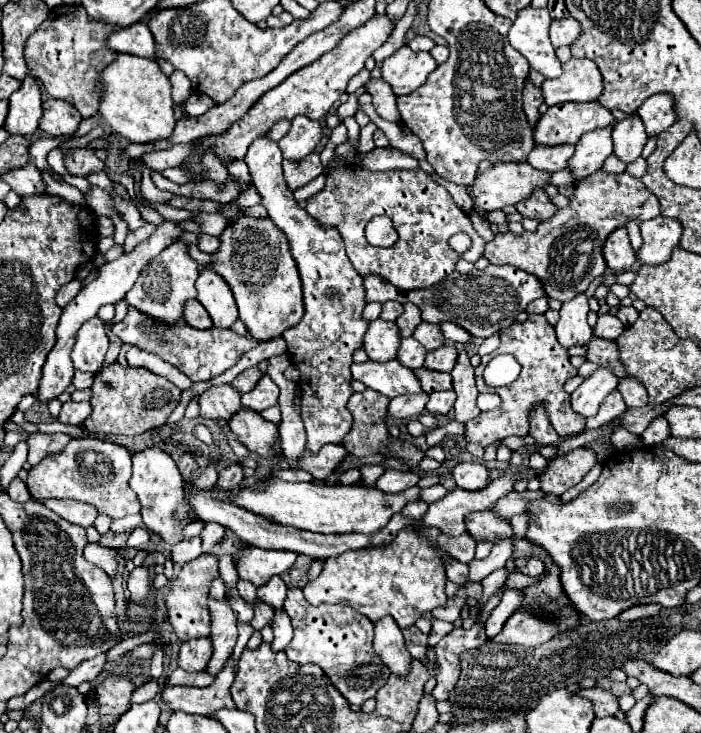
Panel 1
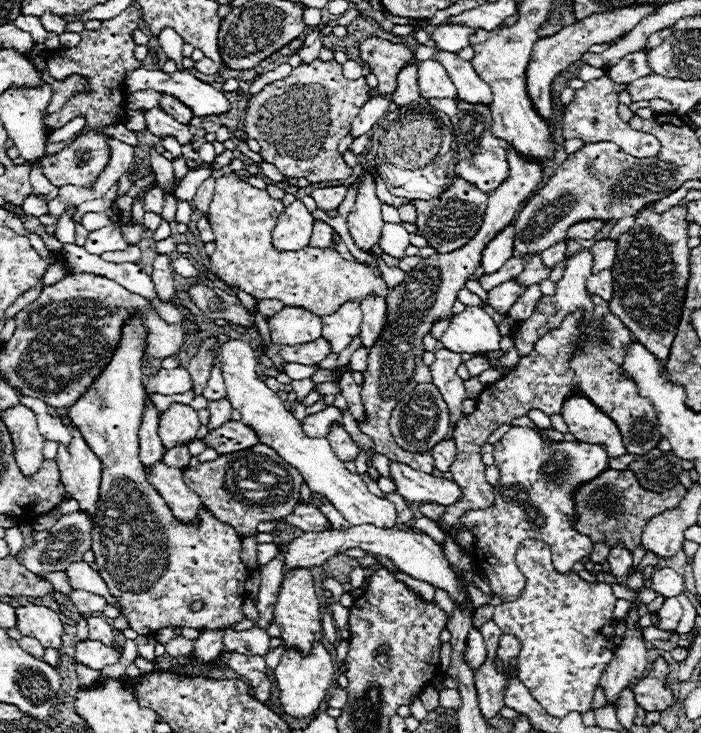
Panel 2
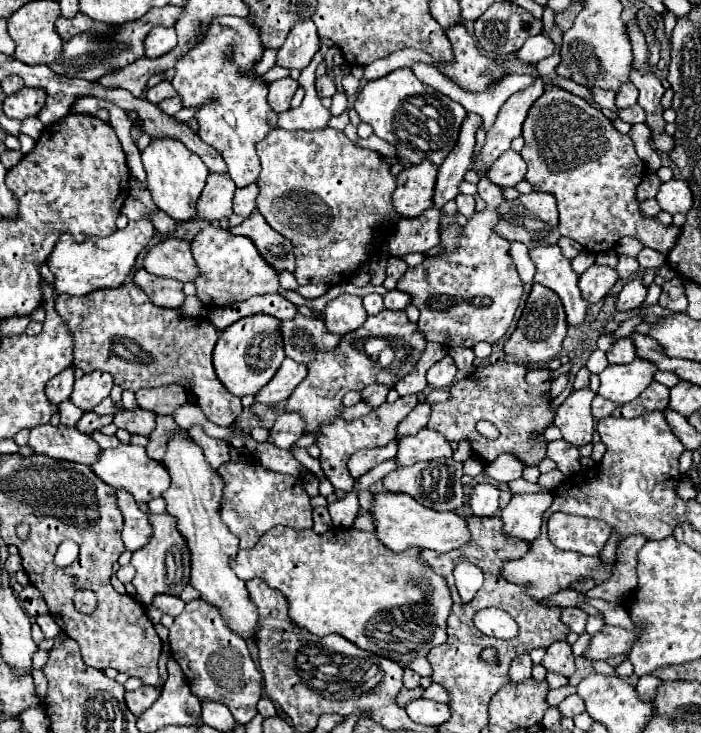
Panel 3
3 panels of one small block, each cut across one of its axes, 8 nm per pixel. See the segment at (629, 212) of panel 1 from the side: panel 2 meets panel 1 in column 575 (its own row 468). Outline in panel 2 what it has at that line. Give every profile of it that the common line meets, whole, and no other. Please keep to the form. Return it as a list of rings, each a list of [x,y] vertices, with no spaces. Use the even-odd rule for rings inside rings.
[[[264,444],[218,456],[216,460],[198,464],[196,468],[186,468],[184,478],[186,486],[200,494],[206,510],[210,510],[210,514],[214,514],[220,522],[230,524],[240,536],[256,536],[256,526],[260,522],[288,516],[298,504],[300,486],[304,482],[294,466]]]

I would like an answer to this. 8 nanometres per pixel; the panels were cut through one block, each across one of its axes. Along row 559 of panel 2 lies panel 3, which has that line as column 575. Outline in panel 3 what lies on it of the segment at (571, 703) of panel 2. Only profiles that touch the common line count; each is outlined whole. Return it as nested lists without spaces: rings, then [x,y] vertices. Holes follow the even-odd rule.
[[[554,512],[548,520],[548,538],[554,546],[562,550],[574,550],[580,554],[594,556],[602,552],[608,536],[608,524],[596,518]]]

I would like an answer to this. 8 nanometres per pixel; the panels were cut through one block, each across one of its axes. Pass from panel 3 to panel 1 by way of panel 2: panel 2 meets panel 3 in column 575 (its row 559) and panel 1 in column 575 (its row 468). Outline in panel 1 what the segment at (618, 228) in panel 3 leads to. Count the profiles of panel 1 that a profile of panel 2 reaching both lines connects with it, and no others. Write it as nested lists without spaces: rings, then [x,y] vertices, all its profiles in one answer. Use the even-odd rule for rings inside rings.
[[[564,102],[550,106],[534,126],[536,144],[576,144],[582,134],[614,124],[614,116],[598,102]]]

